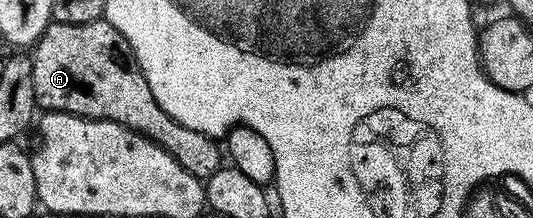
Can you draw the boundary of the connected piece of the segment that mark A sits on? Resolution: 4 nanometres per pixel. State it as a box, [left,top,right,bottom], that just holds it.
[31,18,223,181]

